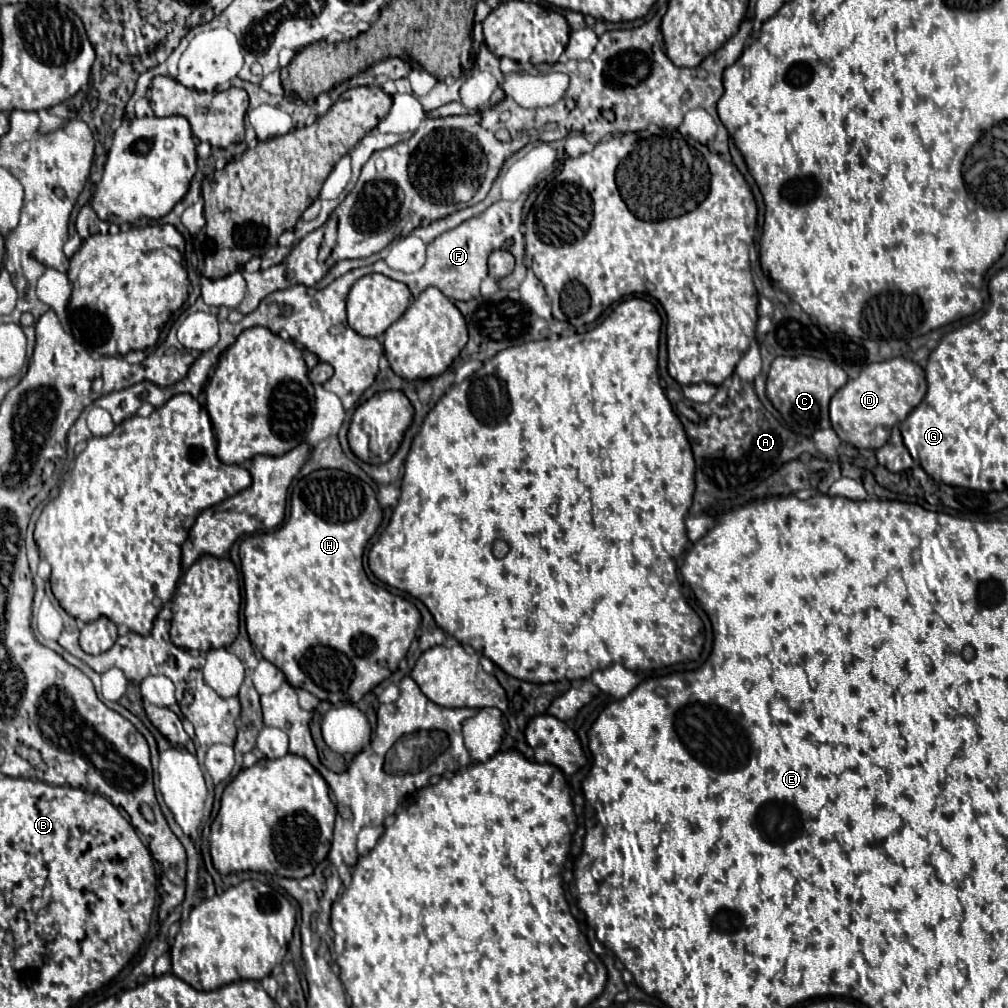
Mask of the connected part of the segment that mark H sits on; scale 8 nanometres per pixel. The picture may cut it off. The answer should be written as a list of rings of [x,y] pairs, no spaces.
[[[319,469],[303,477],[291,493],[289,521],[267,533],[241,541],[241,569],[245,587],[245,623],[255,649],[279,667],[293,687],[307,689],[333,705],[357,703],[365,693],[391,677],[409,651],[421,625],[419,609],[373,585],[363,571],[363,551],[383,519],[371,485],[341,469]]]

